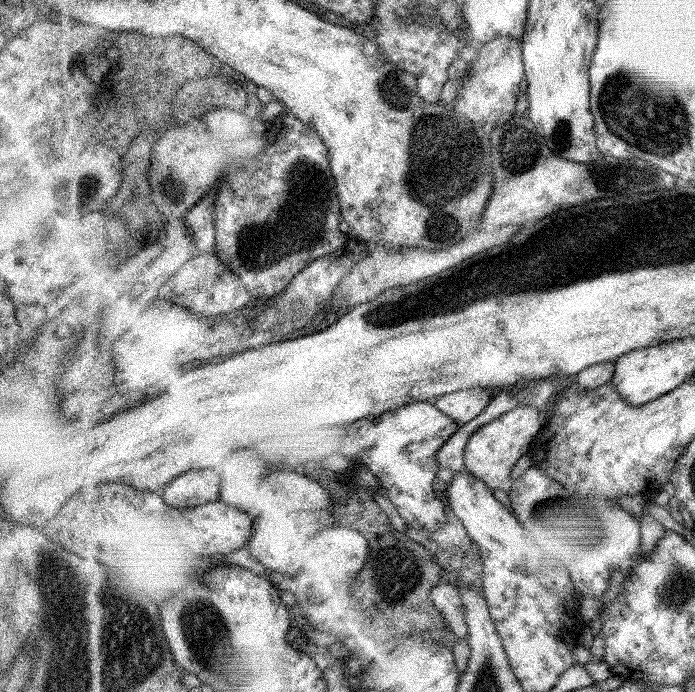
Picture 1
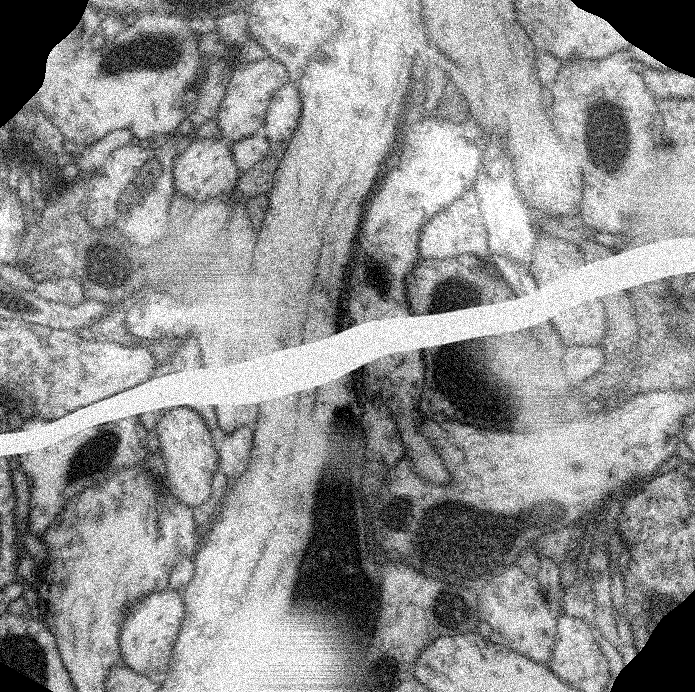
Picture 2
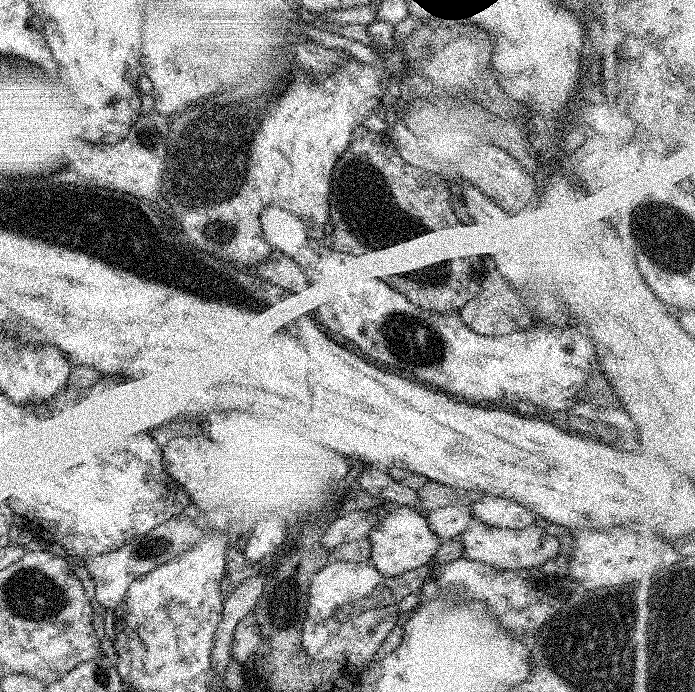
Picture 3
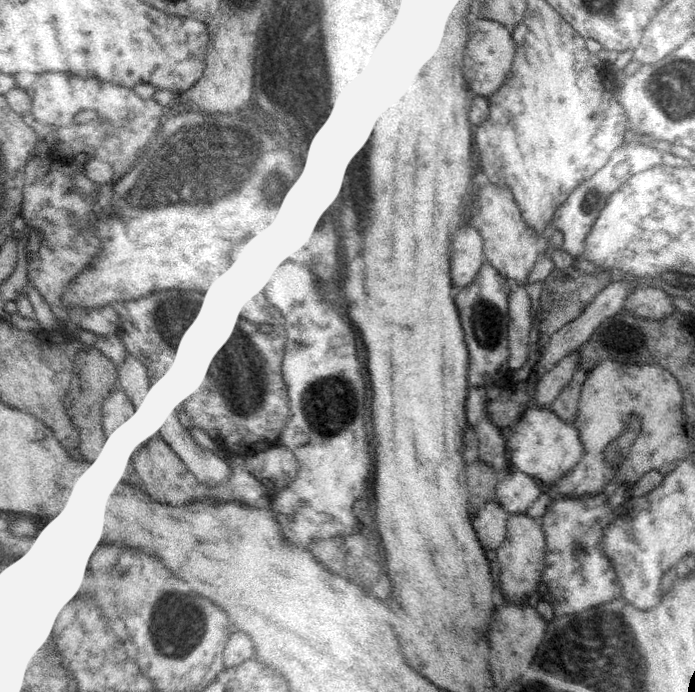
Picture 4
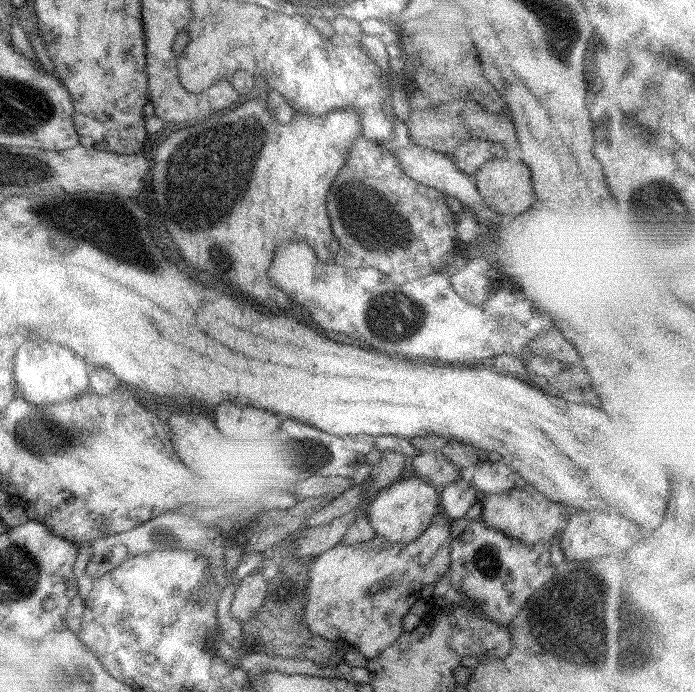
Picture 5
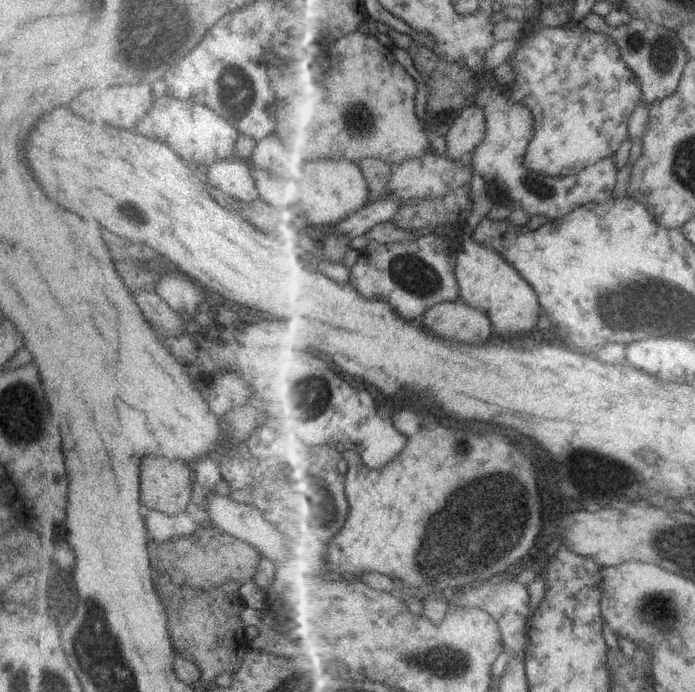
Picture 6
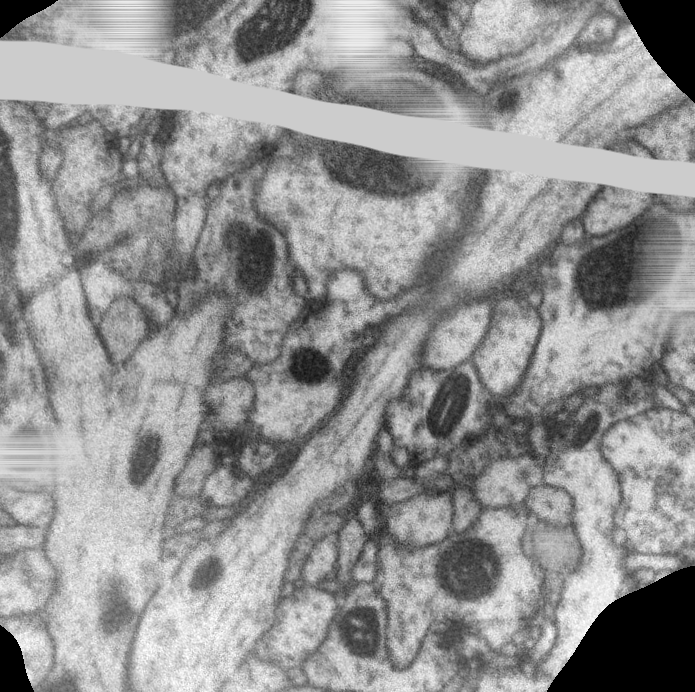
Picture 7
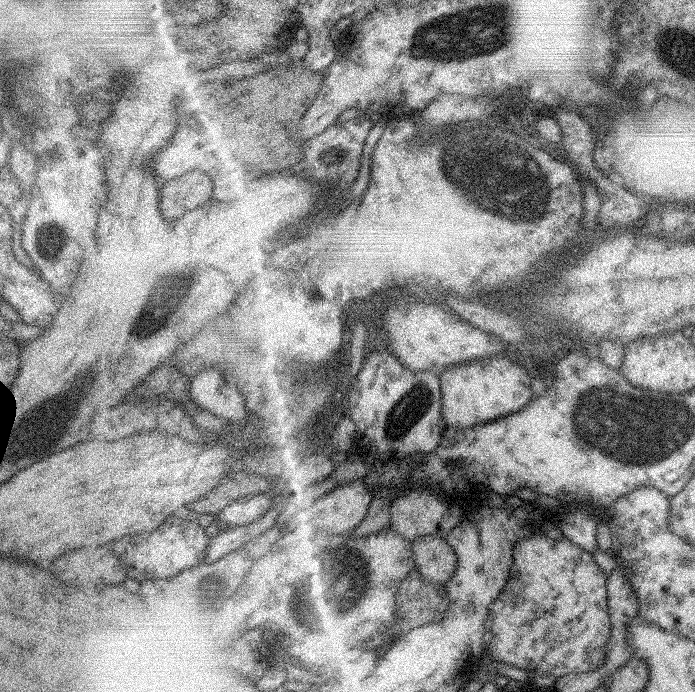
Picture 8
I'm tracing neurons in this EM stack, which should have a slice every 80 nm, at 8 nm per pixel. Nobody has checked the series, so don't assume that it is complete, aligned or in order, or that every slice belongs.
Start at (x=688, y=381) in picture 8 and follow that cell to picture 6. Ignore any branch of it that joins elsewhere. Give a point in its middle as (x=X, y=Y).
(x=670, y=358)

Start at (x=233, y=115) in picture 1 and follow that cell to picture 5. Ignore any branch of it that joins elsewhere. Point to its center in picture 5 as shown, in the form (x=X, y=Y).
(x=468, y=156)

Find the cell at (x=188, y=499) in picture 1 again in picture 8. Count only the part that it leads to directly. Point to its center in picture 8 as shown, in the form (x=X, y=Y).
(x=247, y=511)

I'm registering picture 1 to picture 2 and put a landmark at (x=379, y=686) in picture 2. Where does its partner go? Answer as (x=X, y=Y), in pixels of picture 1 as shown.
(x=627, y=173)

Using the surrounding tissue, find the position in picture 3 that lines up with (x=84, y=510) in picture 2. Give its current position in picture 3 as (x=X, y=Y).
(x=105, y=534)

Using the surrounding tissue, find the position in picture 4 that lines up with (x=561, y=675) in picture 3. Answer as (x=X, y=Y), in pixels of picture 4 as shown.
(x=635, y=640)

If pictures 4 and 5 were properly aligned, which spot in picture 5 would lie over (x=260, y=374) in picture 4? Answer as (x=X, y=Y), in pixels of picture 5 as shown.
(x=382, y=249)

